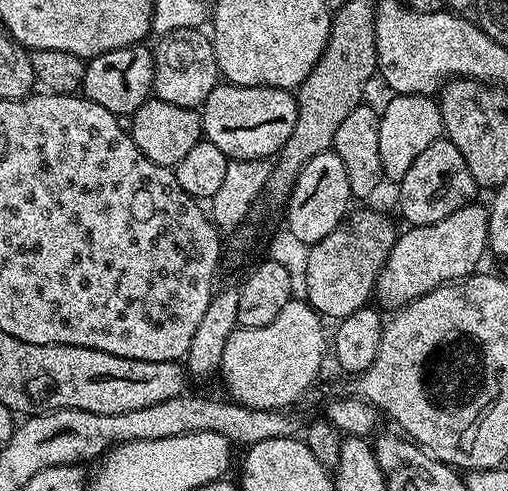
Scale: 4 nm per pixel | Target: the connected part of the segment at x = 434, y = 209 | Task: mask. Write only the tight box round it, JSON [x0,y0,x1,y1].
[397,139,477,226]

